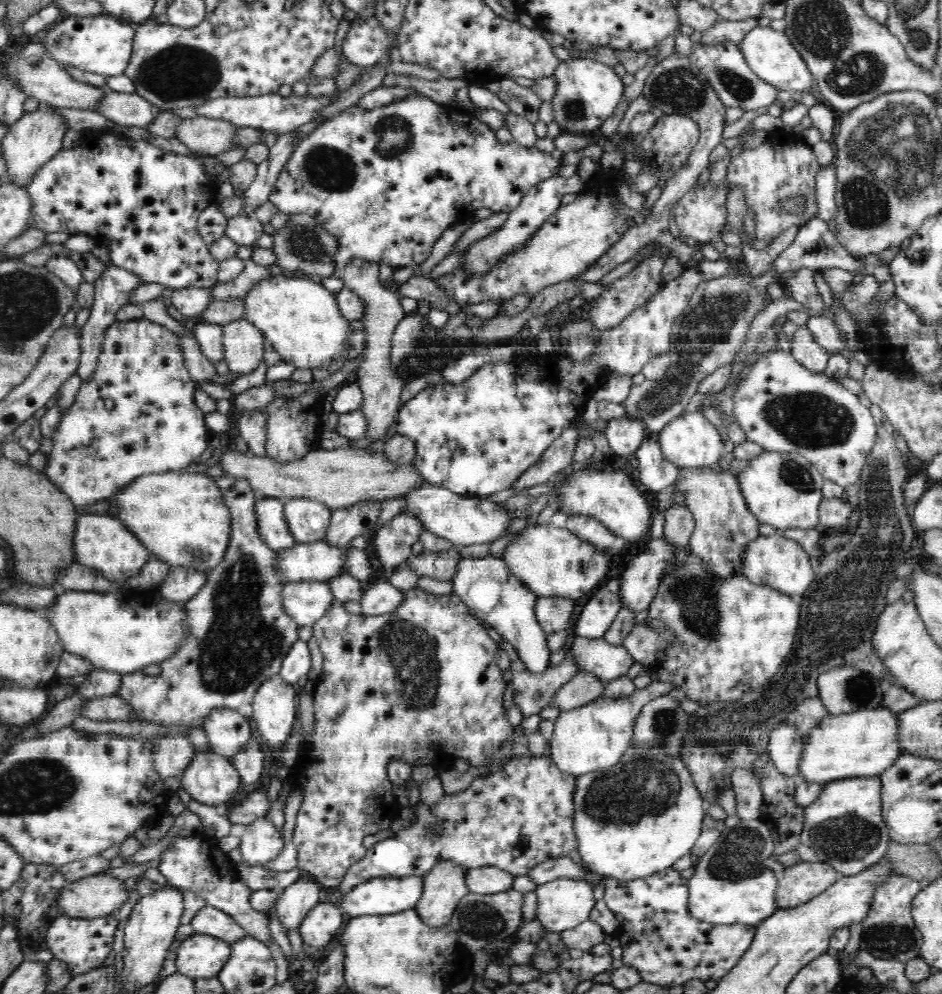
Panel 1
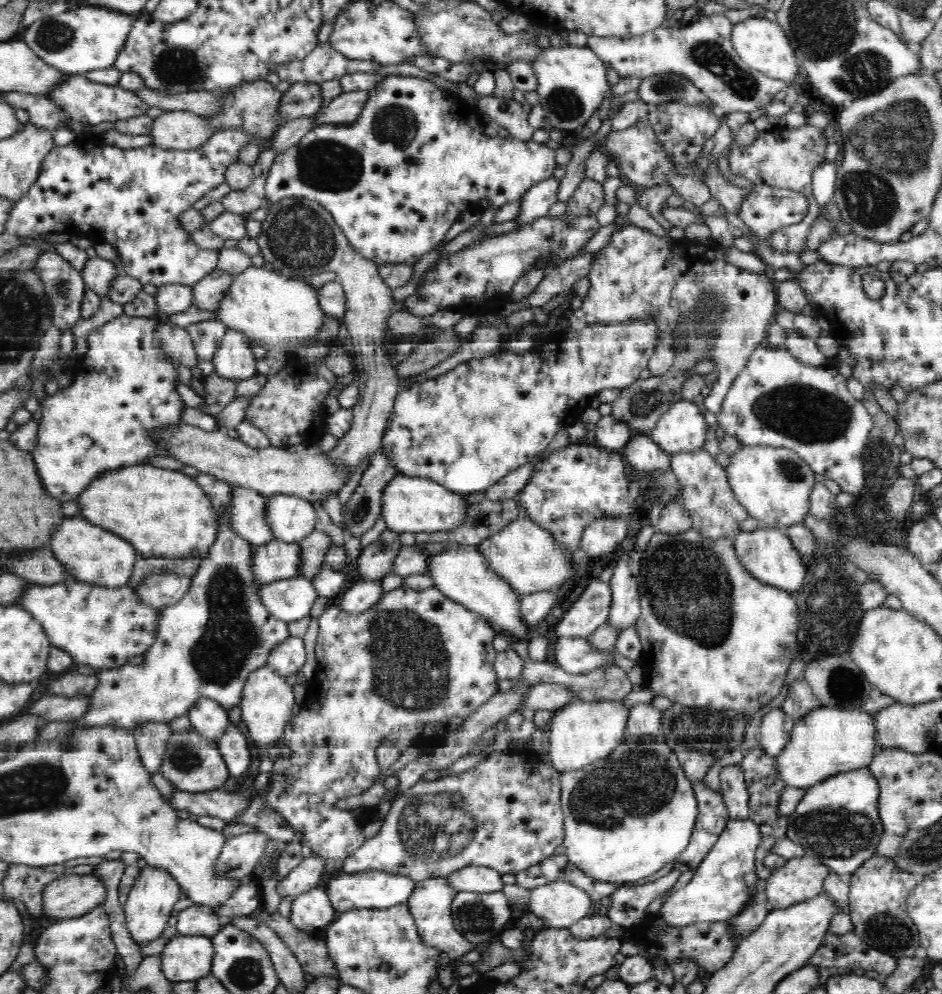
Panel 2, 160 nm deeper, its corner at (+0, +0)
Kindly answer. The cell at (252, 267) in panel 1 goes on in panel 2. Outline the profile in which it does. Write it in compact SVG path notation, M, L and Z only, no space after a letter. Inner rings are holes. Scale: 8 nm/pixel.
M218 268L196 284L192 285L192 305L198 309L214 311L220 304L220 299L231 287L234 275Z

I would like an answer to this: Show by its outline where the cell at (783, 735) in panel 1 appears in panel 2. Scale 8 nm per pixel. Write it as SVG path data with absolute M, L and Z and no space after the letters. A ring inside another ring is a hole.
M772 708L762 718L758 745L772 756L779 755L787 745L789 734L794 730L795 721L785 714L781 708Z

